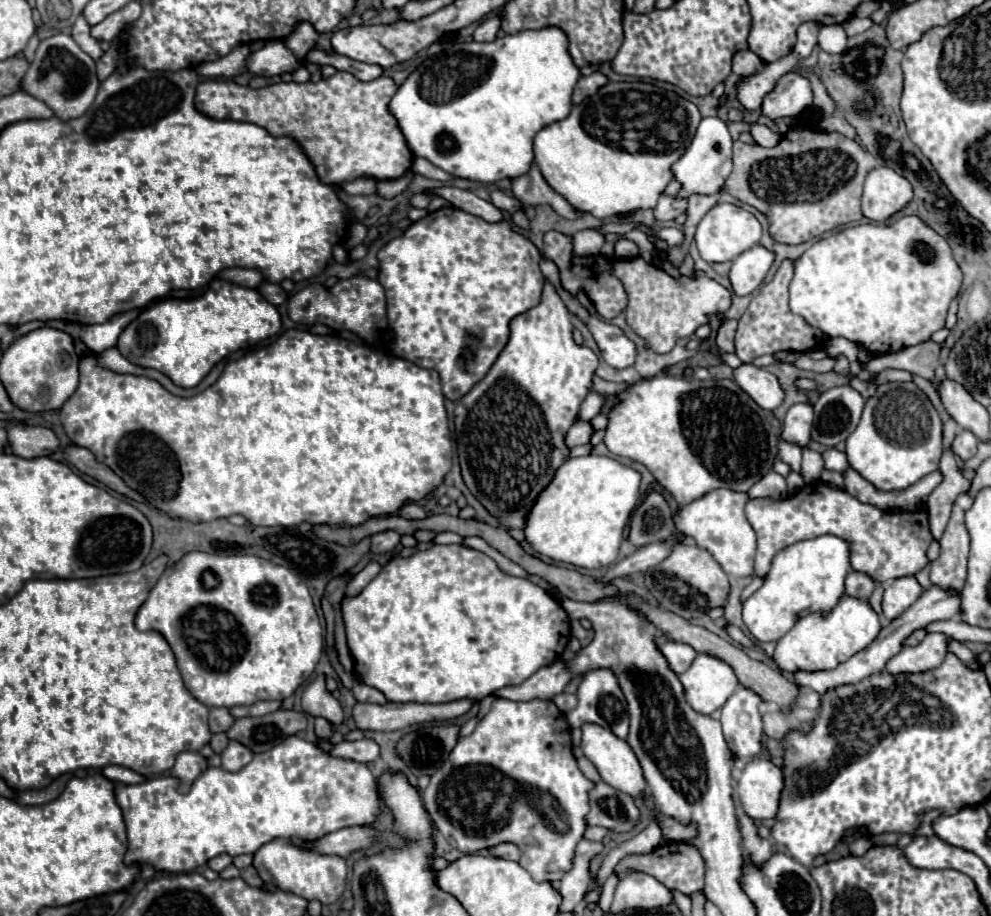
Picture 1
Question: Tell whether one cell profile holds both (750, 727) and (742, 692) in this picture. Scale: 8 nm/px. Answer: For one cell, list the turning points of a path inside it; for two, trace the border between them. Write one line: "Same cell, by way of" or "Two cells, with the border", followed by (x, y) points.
Same cell, by way of (753, 724), (750, 699)

